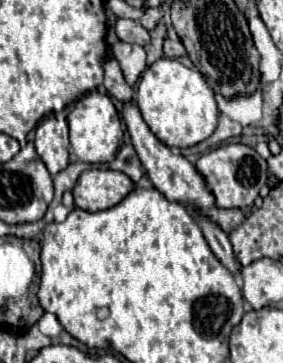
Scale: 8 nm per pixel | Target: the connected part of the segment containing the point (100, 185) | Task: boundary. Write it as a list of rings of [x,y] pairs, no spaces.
[[[90,169],[78,177],[74,187],[74,205],[78,209],[96,213],[114,207],[130,191],[134,183],[120,171],[112,169]]]

